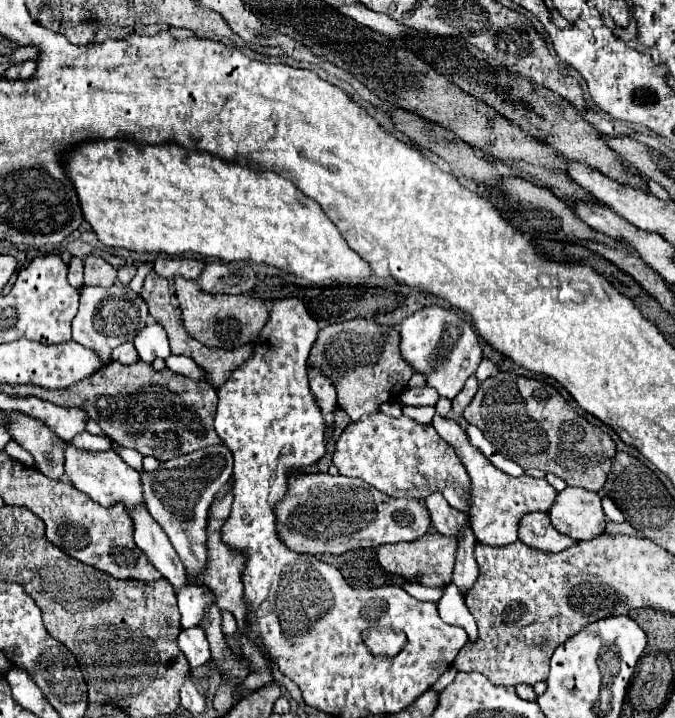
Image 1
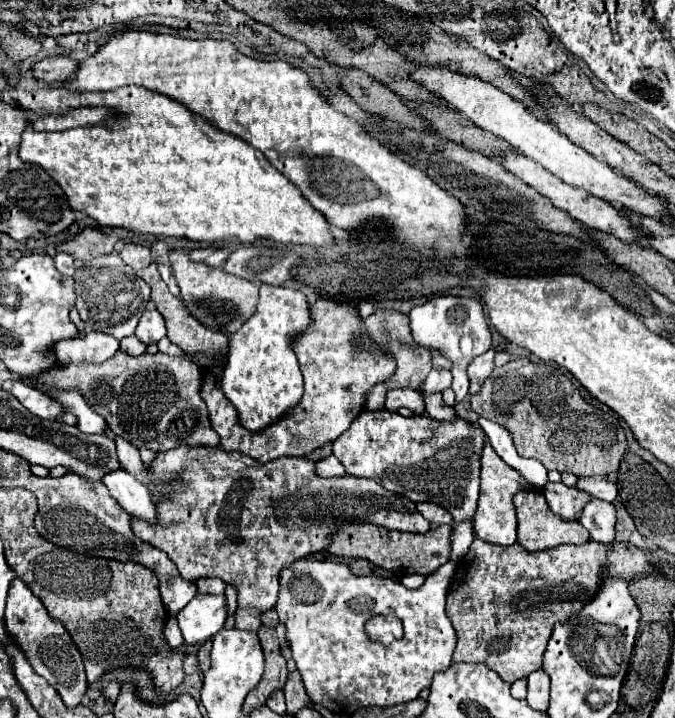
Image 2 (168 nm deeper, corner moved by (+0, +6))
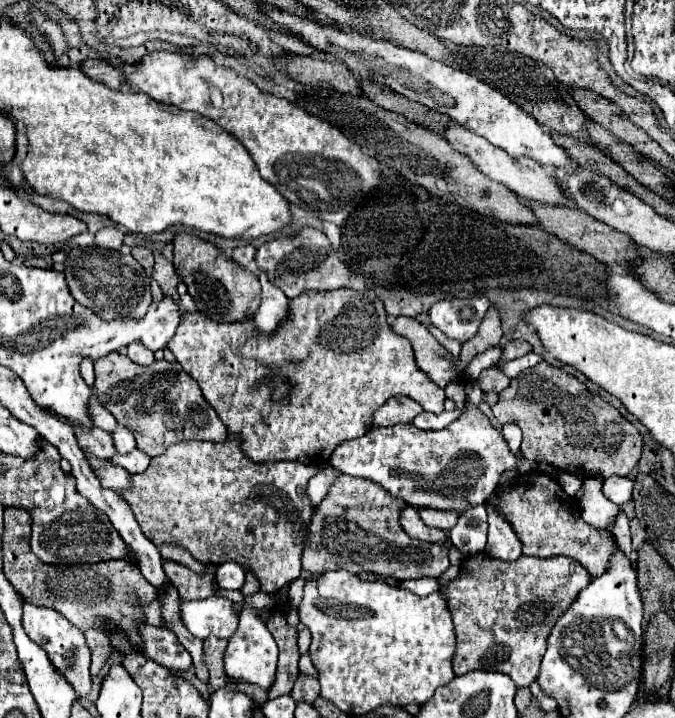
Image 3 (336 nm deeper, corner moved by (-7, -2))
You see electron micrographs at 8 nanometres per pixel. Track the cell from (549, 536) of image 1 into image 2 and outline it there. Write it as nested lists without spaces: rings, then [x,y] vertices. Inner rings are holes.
[[[541,490],[517,492],[513,496],[513,504],[515,504],[515,512],[517,512],[517,542],[525,550],[535,552],[535,550],[541,550],[541,548],[555,548],[555,546],[561,546],[561,544],[583,544],[583,542],[589,542],[589,532],[579,522],[569,522],[569,520],[557,518],[549,510]]]

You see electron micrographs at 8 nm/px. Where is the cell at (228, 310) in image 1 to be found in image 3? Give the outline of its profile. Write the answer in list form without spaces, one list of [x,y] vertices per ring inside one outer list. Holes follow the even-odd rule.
[[[176,234],[174,236],[174,268],[176,268],[178,276],[182,278],[182,282],[188,286],[188,294],[196,302],[196,310],[202,312],[204,316],[208,316],[210,320],[214,320],[214,322],[244,322],[244,320],[254,318],[254,314],[260,306],[258,276],[254,272],[244,270],[242,266],[232,262],[230,258],[226,258],[222,254],[222,250],[218,250],[216,246],[200,240],[194,234]]]

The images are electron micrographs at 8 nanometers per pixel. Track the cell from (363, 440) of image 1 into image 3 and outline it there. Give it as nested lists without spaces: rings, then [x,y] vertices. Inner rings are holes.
[[[476,408],[468,410],[468,414],[462,414],[458,420],[454,420],[450,426],[442,430],[418,430],[414,424],[396,424],[390,428],[372,428],[368,434],[356,440],[342,442],[330,456],[330,464],[342,470],[348,476],[354,478],[368,478],[376,484],[380,484],[384,490],[388,490],[394,498],[404,500],[410,506],[416,508],[432,508],[432,510],[452,510],[452,512],[466,512],[472,506],[480,506],[488,502],[488,498],[494,494],[498,478],[504,470],[516,468],[518,472],[534,472],[538,464],[528,460],[518,460],[504,444],[504,438],[500,430],[496,430],[490,420]]]

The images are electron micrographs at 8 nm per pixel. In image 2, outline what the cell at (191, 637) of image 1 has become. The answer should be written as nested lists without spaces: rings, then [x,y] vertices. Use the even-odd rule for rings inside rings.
[[[171,616],[171,618],[167,620],[163,634],[165,634],[165,640],[167,640],[167,644],[169,644],[171,650],[179,650],[179,648],[183,648],[183,636],[181,636],[181,632],[179,632],[177,618]]]

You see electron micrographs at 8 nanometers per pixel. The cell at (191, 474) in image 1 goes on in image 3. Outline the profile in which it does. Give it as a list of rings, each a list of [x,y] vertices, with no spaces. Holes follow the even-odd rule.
[[[120,424],[116,428],[116,432],[112,434],[112,438],[114,438],[114,446],[116,446],[116,450],[120,454],[130,454],[136,448],[136,442],[132,438],[132,432],[130,430],[124,430],[124,426],[120,426]]]

